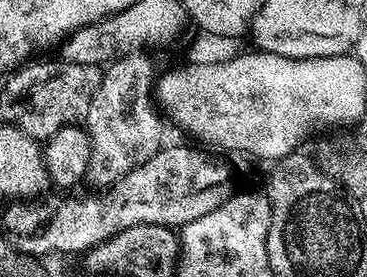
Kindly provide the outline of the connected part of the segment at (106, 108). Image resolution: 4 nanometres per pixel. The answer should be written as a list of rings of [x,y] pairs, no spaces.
[[[132,54],[111,62],[101,74],[98,91],[92,96],[90,110],[84,120],[84,130],[91,141],[90,155],[84,178],[87,184],[98,188],[98,191],[111,187],[115,182],[134,169],[128,159],[128,147],[124,147],[124,131],[128,129],[128,121],[132,119],[128,105],[134,99],[146,96],[146,89],[154,89],[154,71],[145,54]]]

